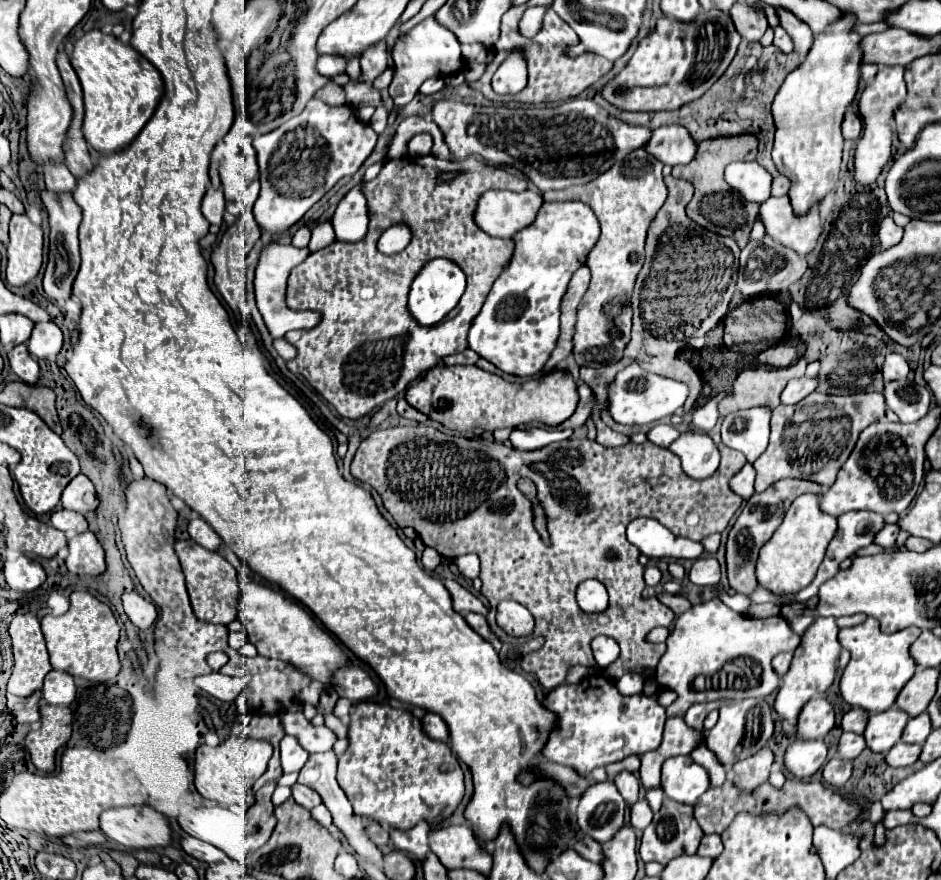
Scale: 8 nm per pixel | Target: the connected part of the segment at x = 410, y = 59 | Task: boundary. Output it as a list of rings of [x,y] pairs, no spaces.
[[[434,16],[416,24],[402,40],[396,42],[396,46],[392,48],[392,60],[396,68],[394,80],[390,84],[390,96],[394,100],[394,106],[406,106],[414,98],[424,80],[432,76],[446,78],[464,68],[458,38],[448,28],[440,26],[440,22],[436,22]]]

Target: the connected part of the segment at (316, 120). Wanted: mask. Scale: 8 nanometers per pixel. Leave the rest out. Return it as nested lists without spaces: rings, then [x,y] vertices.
[[[316,96],[304,112],[280,128],[254,138],[260,166],[260,196],[254,204],[258,226],[270,234],[296,224],[340,178],[352,176],[372,154],[378,134],[358,120],[350,106],[328,106]]]

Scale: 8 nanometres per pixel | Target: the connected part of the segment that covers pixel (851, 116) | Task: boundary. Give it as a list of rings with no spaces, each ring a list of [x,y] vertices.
[[[852,108],[852,110],[846,112],[844,122],[842,122],[842,134],[844,134],[844,140],[856,142],[856,140],[860,138],[860,132],[862,132],[862,120],[860,120],[860,114]]]

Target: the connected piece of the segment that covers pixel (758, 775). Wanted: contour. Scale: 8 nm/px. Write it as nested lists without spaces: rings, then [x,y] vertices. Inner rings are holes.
[[[770,748],[758,750],[752,758],[744,758],[744,762],[736,762],[736,766],[732,766],[732,782],[736,782],[740,790],[756,790],[756,786],[762,786],[768,780],[772,762],[774,756]]]

